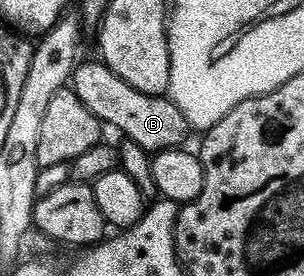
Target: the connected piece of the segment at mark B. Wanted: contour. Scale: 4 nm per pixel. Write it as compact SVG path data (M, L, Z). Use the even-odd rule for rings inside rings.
M100 60L83 62L73 67L71 88L98 122L106 127L114 126L119 133L125 134L121 136L150 152L171 150L184 143L181 141L191 133L191 127L172 98L131 88L127 80L115 76L115 72Z

